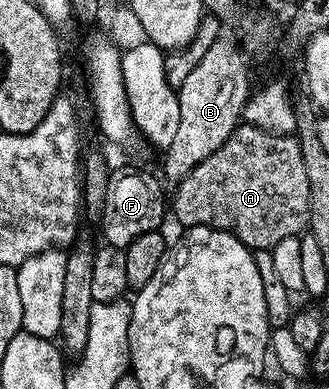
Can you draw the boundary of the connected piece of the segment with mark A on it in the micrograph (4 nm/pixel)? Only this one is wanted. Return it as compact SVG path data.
M241 122L219 149L194 165L194 169L190 169L175 187L172 199L170 195L170 211L176 214L181 228L212 227L216 231L228 231L256 251L267 251L278 245L278 241L286 241L286 237L299 236L310 223L312 198L306 163L302 161L299 138L288 133L265 131L263 127Z

